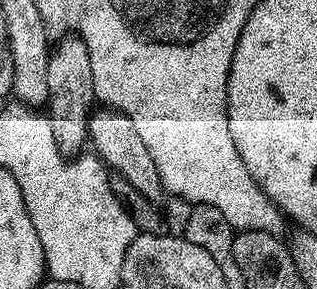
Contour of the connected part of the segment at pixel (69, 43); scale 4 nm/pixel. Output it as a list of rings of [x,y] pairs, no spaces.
[[[62,36],[48,60],[48,117],[56,144],[67,156],[83,153],[90,137],[90,115],[96,106],[92,84],[92,60],[88,48],[77,36]]]

